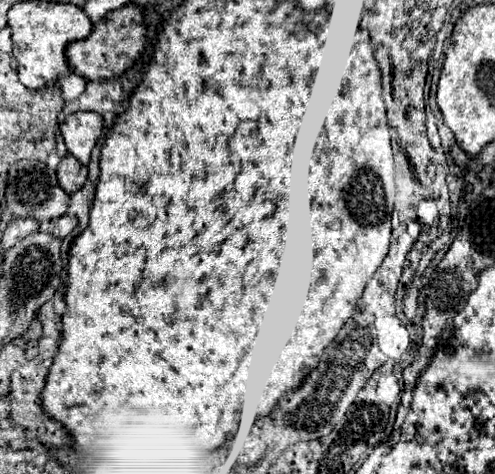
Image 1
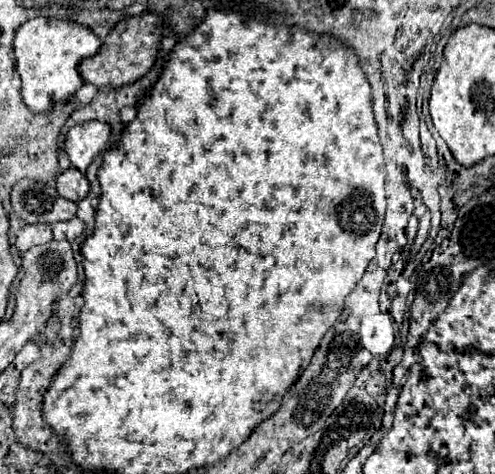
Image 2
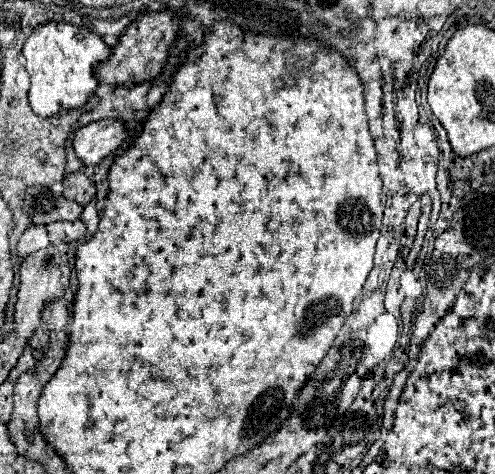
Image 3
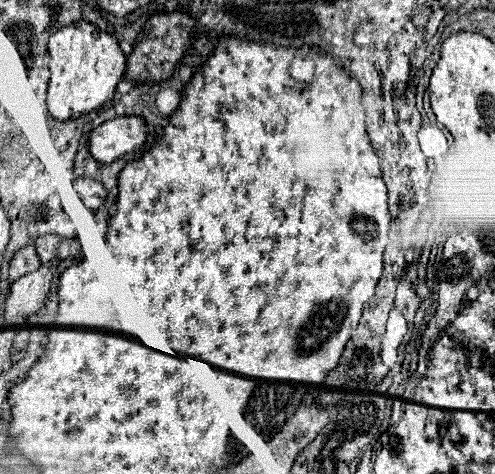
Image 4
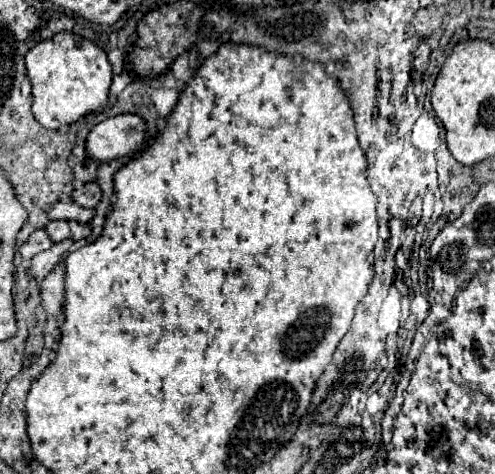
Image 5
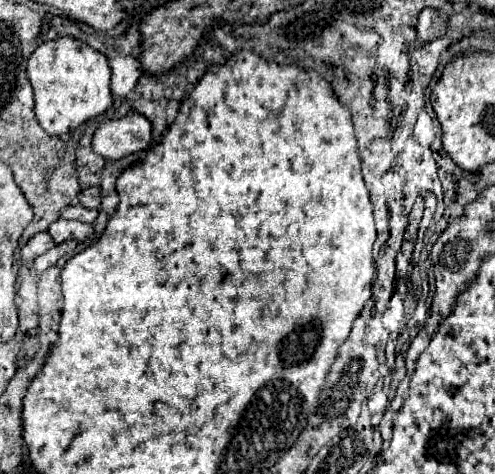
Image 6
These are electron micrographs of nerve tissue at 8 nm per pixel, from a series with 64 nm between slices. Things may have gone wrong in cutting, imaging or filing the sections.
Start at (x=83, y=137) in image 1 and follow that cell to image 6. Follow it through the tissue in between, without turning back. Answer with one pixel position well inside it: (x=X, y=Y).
(x=117, y=139)

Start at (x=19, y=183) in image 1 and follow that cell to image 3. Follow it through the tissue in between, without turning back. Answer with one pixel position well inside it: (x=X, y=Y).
(x=44, y=207)

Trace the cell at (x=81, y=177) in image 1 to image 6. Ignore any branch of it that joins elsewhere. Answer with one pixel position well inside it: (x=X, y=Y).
(x=91, y=197)

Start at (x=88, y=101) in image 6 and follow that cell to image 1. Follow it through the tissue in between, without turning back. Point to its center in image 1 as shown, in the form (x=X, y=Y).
(x=41, y=30)

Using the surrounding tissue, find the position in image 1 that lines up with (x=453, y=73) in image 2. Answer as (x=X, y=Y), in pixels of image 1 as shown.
(x=460, y=58)

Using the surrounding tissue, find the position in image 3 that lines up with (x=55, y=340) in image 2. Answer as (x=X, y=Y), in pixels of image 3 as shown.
(x=52, y=346)

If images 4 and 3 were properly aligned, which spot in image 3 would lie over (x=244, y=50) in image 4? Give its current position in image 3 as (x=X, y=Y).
(x=240, y=46)

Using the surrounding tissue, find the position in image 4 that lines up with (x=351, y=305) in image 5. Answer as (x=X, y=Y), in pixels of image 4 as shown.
(x=361, y=306)

